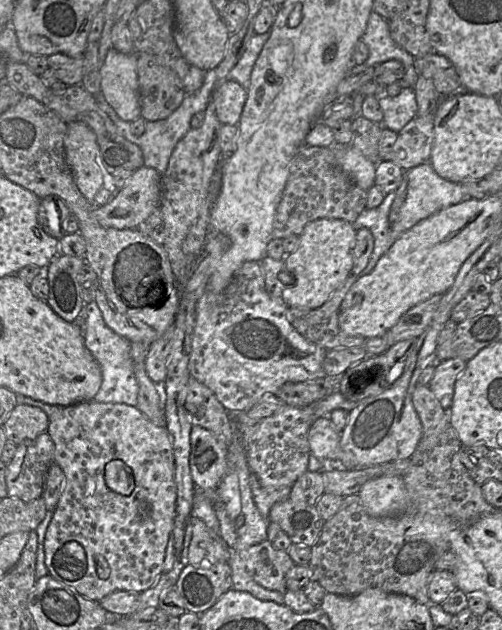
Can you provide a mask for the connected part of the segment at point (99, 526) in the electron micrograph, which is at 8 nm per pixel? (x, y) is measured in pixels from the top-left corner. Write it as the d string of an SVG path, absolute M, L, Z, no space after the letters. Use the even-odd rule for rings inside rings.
M90 400L75 405L61 407L51 415L49 433L54 443L54 462L62 469L65 476L64 487L59 502L54 510L53 518L45 534L45 564L48 573L57 581L69 586L83 597L100 602L102 598L117 590L142 592L157 581L163 572L163 563L166 555L169 534L173 532L176 516L176 483L175 483L175 460L173 445L166 426L158 426L150 421L136 406L123 403L104 403ZM112 460L121 460L133 471L134 489L128 495L122 495L111 490L105 483L105 466Z

